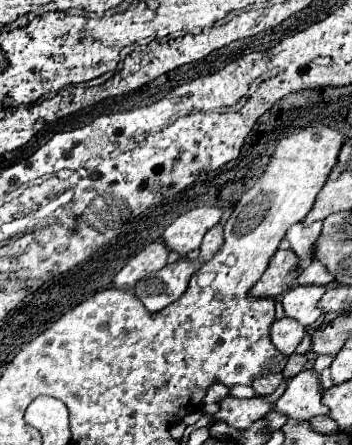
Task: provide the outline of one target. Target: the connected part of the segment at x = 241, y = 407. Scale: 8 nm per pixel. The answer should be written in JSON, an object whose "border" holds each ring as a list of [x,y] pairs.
{"border":[[[283,380],[279,388],[267,397],[251,397],[251,399],[235,399],[235,397],[225,397],[219,403],[219,411],[215,413],[217,421],[223,421],[235,429],[247,429],[251,427],[259,417],[267,415],[271,405],[282,396],[285,391],[287,380]]]}

